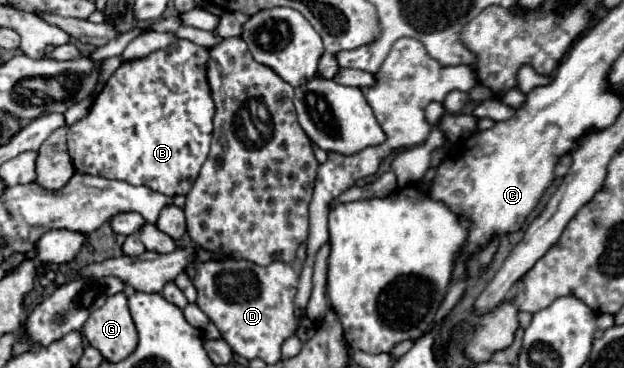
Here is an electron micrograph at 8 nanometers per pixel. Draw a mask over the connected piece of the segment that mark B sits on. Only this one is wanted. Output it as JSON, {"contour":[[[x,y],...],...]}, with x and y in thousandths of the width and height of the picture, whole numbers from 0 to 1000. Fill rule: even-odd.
{"contour":[[[282,109],[266,136],[250,136],[231,158],[196,168],[151,266],[141,310],[109,342],[109,413],[122,467],[199,489],[215,505],[236,505],[266,533],[295,527],[308,511],[340,386],[343,277],[330,223],[330,130],[304,109]]]}

